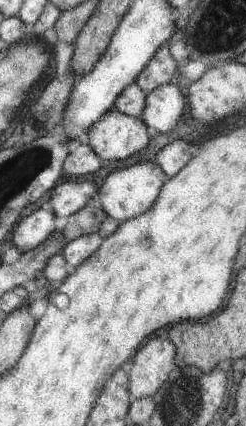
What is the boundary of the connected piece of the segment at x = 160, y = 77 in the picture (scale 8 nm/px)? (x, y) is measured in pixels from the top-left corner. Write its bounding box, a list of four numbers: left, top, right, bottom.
[134,43,174,94]

